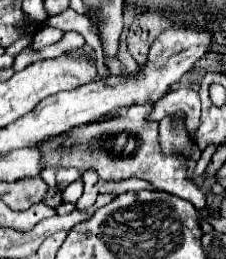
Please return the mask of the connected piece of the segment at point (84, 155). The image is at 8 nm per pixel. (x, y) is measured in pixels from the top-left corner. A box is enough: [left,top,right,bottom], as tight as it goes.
[37,104,205,212]

